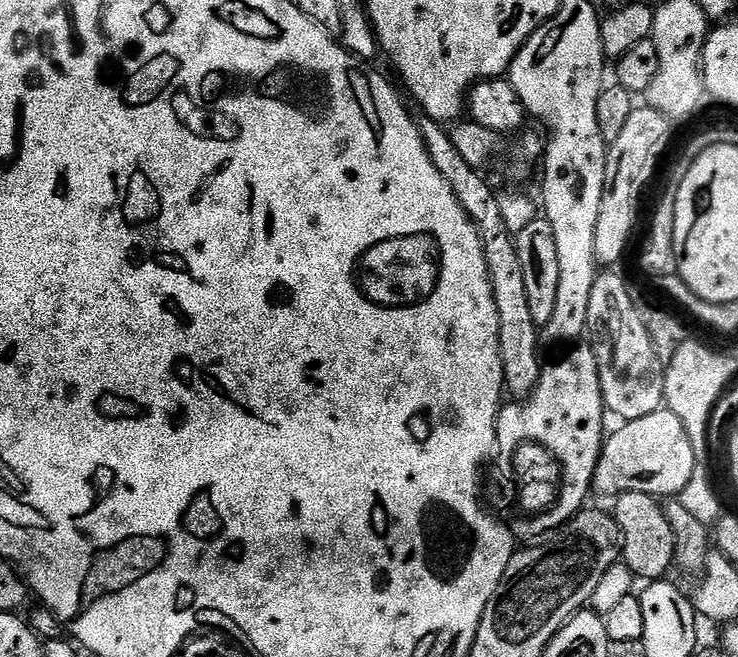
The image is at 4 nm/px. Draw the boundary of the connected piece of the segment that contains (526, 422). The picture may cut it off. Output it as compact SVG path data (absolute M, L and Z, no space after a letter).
M591 343L580 344L565 360L557 364L545 363L531 397L520 403L508 403L501 407L496 422L499 454L512 457L520 444L536 443L542 445L560 466L559 491L555 503L547 511L533 515L529 524L515 525L514 528L517 537L540 538L555 532L566 521L573 520L589 503L588 491L591 493L594 488L592 479L600 461L600 449L606 439L606 409L600 389L595 347Z

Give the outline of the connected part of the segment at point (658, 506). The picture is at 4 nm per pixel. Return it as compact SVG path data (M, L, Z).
M623 492L620 496L615 497L614 504L616 504L616 509L614 509L614 515L616 517L616 529L620 531L620 543L622 545L622 563L632 571L633 577L639 578L640 576L644 579L644 582L655 582L661 578L667 577L669 574L668 567L671 569L674 564L674 536L670 534L670 524L668 519L664 514L664 507L661 501L654 496L647 496L641 492Z

